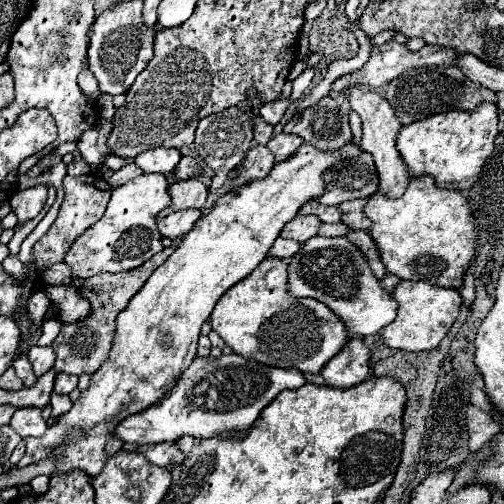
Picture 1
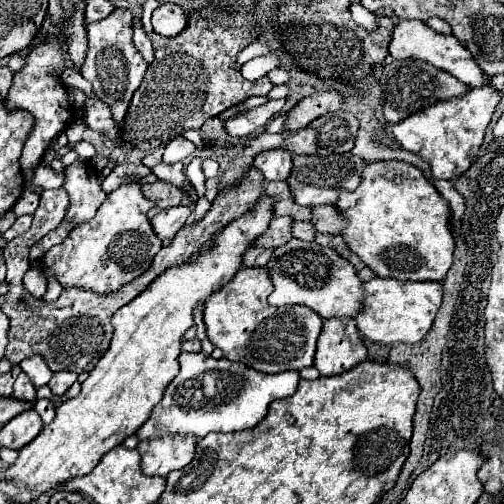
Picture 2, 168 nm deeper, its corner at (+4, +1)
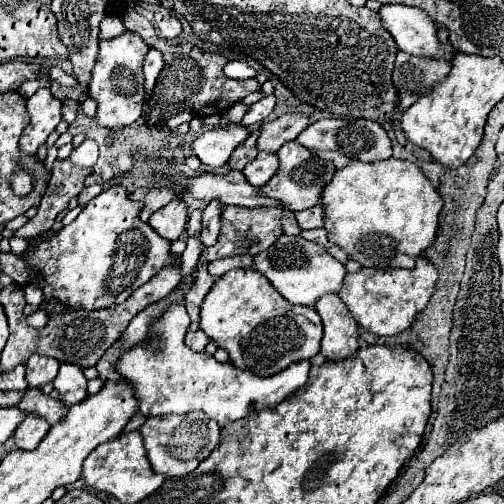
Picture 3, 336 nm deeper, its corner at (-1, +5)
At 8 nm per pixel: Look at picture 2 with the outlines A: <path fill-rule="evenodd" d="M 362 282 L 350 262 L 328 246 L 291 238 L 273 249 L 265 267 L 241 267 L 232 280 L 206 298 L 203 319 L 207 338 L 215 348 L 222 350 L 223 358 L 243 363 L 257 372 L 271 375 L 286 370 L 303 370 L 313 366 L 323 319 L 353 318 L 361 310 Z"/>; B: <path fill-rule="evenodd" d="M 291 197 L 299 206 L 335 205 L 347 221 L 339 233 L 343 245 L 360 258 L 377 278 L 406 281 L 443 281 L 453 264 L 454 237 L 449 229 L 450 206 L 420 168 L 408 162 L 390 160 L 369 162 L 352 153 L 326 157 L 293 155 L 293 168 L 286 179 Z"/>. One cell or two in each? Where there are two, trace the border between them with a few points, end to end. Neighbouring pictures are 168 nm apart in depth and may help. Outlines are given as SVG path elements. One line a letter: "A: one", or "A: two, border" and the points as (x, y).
A: two, border (265, 267), (272, 285), (267, 300), (273, 306), (307, 306), (322, 319)
B: two, border (367, 163), (359, 172), (357, 185), (350, 190), (343, 189), (337, 195), (335, 204)

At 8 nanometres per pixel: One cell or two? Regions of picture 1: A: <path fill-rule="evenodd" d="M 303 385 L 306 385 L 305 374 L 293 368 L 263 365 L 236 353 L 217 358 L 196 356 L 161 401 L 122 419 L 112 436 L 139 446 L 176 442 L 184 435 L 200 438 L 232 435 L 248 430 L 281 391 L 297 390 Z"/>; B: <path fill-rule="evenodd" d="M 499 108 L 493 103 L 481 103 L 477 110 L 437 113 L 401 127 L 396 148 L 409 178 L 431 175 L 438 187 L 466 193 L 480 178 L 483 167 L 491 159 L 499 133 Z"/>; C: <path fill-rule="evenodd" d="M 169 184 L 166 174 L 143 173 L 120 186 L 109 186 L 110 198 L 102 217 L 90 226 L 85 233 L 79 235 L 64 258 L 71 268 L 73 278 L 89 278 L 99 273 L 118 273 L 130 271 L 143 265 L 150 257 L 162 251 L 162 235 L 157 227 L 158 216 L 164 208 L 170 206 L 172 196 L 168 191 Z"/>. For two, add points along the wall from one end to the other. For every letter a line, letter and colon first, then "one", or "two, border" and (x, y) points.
A: one
B: one
C: one

